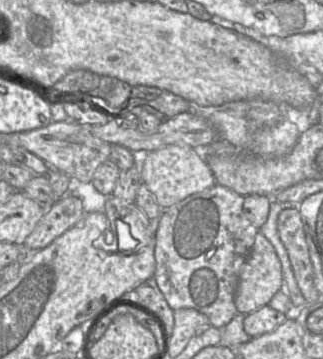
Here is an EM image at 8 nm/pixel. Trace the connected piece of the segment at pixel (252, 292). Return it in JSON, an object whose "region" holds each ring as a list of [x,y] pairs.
{"region":[[[259,231],[256,234],[255,242],[250,254],[239,274],[237,290],[235,293],[237,313],[249,314],[268,305],[272,297],[282,289],[284,289],[284,280],[281,262],[273,245]]]}

